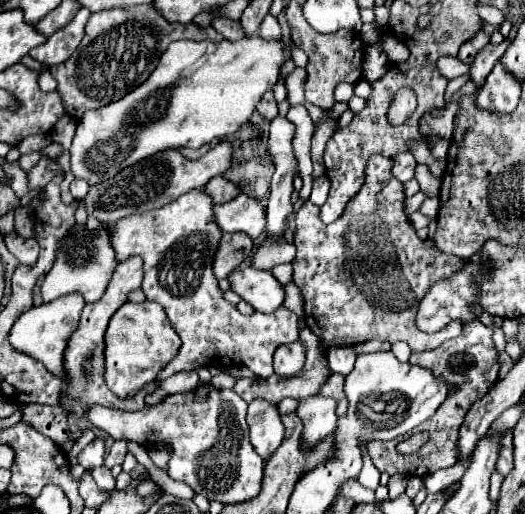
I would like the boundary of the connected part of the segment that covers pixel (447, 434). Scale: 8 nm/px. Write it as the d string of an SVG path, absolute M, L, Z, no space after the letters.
M479 319L467 321L463 327L463 333L451 341L445 341L443 345L439 345L437 349L431 351L423 351L423 353L411 353L409 363L413 365L421 365L421 367L429 367L433 373L437 373L437 377L443 377L445 381L449 381L451 385L455 385L455 391L451 393L449 401L445 401L445 405L441 405L441 409L437 409L437 413L429 419L417 426L413 433L421 431L429 431L429 441L413 455L399 455L395 451L395 445L400 441L381 441L373 439L367 443L369 455L373 459L373 465L377 469L381 469L383 473L395 475L395 473L403 473L403 475L429 475L435 473L439 469L447 469L453 467L459 459L459 427L465 419L465 413L471 409L471 405L481 399L485 393L489 393L489 389L495 385L497 375L499 375L499 361L497 361L497 349L493 345L493 329L483 325Z

